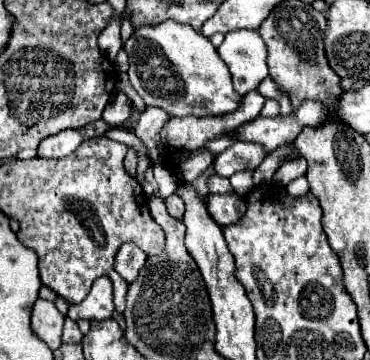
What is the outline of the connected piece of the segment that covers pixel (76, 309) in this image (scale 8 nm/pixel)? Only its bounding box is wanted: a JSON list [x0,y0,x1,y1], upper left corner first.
[68,276,114,320]

